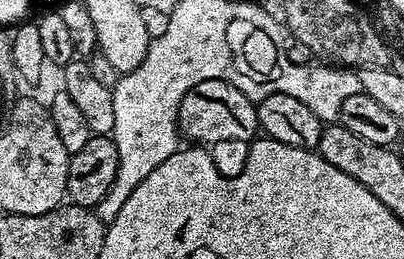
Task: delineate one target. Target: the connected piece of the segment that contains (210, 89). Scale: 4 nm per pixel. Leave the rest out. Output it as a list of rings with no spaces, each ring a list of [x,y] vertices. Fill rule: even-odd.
[[[209,79],[205,83],[197,83],[181,99],[177,129],[188,142],[199,147],[212,147],[222,141],[250,142],[260,132],[259,111],[256,102],[245,96],[237,87],[224,81]]]

